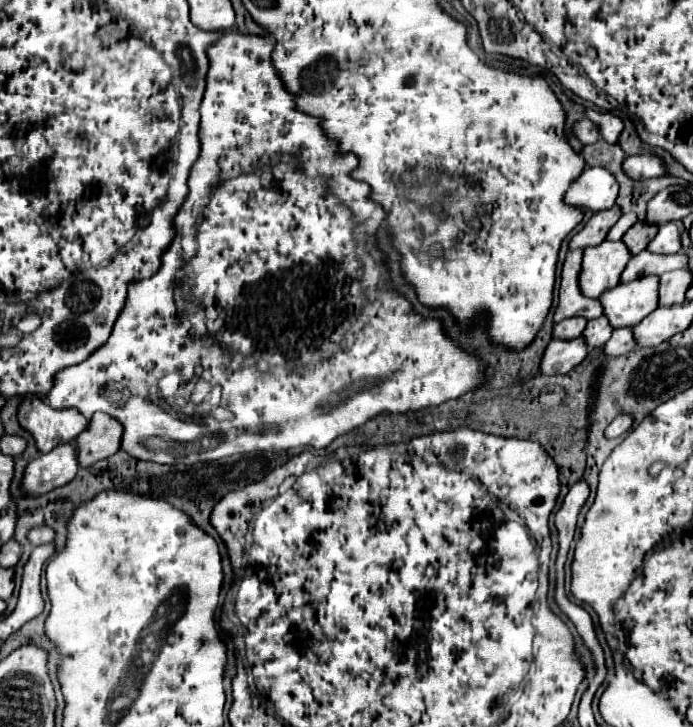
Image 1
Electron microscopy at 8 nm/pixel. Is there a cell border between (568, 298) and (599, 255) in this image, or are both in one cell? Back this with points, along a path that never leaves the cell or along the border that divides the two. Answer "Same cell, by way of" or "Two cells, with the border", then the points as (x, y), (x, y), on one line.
Two cells, with the border (584, 250), (581, 274), (579, 275), (579, 287), (581, 287), (583, 295), (592, 298), (599, 298)

